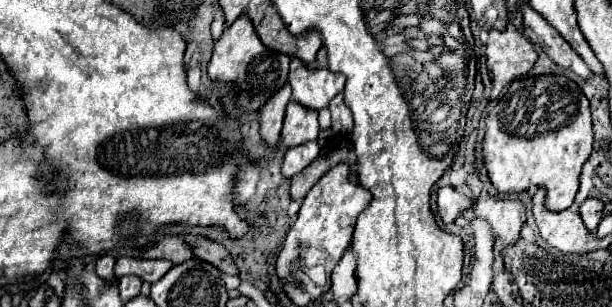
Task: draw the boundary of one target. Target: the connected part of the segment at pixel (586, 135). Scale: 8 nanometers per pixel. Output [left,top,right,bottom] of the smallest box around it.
[483,76,593,210]

